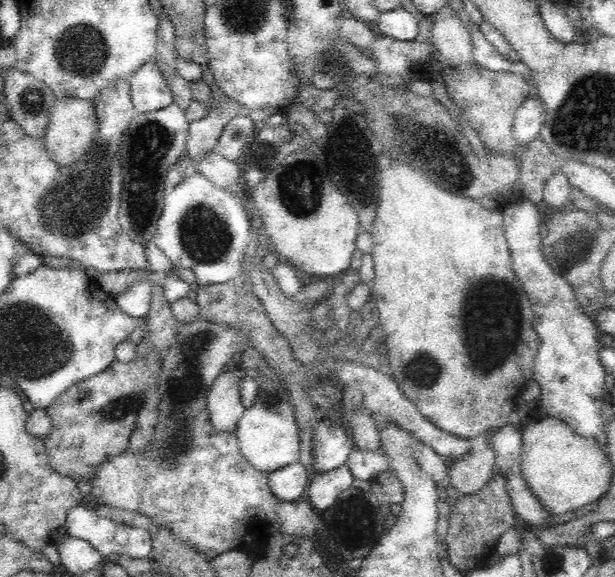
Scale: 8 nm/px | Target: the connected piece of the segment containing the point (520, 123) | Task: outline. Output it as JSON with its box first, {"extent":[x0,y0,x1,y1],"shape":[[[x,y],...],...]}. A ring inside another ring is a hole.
{"extent":[512,97,544,148],"shape":[[[528,97],[522,102],[512,124],[512,132],[520,148],[534,144],[544,120],[544,105],[538,97]]]}

